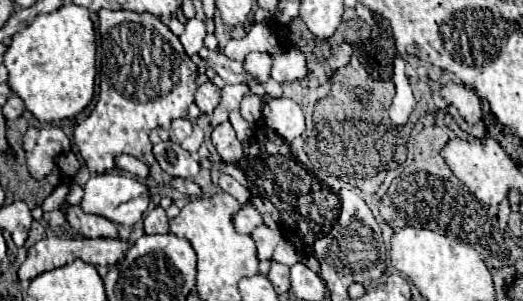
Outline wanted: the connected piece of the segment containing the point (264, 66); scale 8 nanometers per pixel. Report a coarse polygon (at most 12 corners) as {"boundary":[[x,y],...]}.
{"boundary":[[249,52],[247,72],[259,82],[269,80],[271,56]]}

